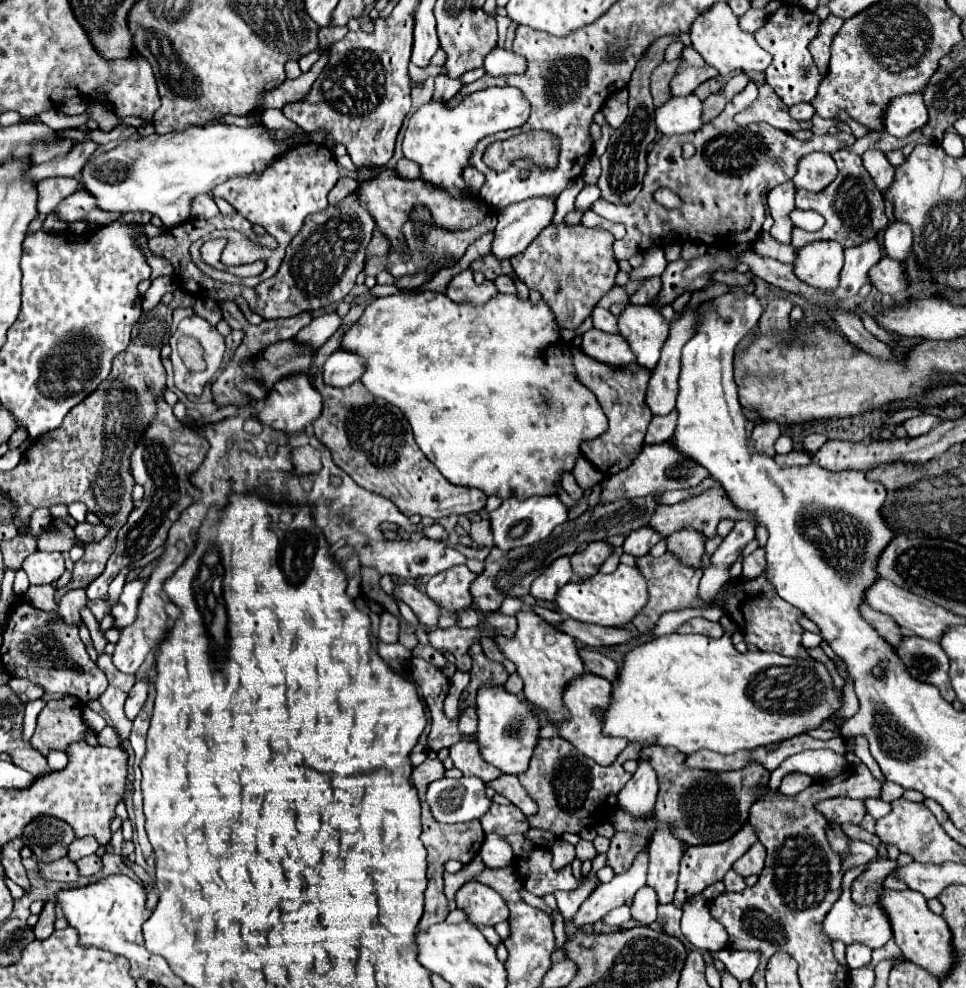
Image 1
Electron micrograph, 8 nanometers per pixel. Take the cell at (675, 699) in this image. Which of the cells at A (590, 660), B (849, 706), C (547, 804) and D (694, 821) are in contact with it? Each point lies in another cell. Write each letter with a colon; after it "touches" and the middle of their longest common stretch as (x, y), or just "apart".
A: touches (617, 676)
B: touches (841, 703)
C: touches (639, 742)
D: touches (669, 746)

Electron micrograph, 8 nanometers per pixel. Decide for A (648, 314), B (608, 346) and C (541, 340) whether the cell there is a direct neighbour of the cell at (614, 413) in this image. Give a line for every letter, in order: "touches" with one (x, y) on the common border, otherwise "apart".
A: touches (643, 367)
B: touches (604, 363)
C: touches (595, 397)

